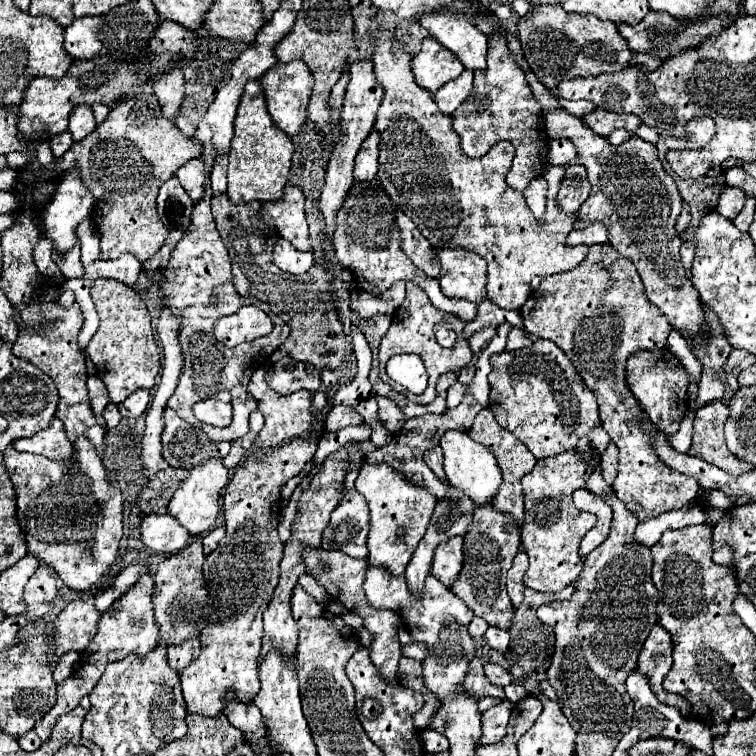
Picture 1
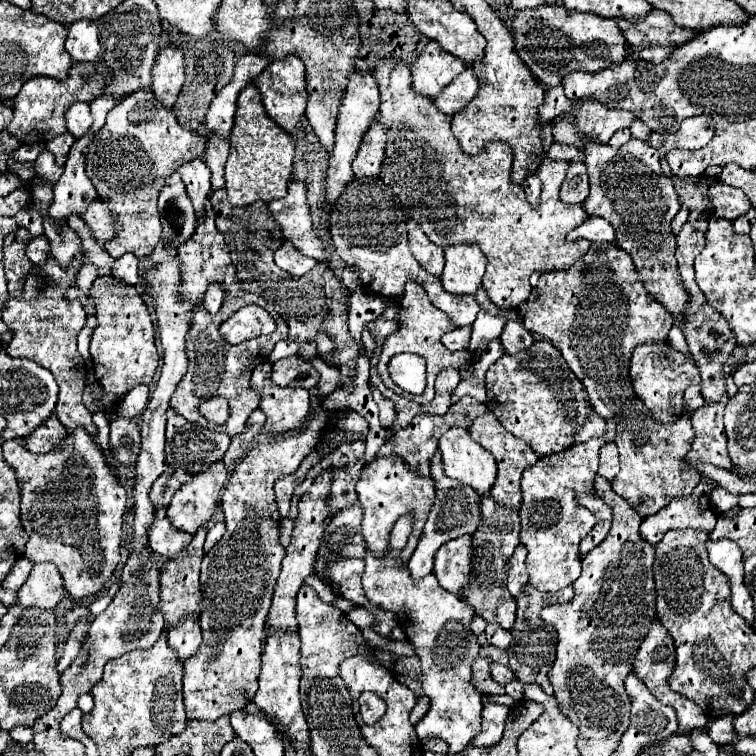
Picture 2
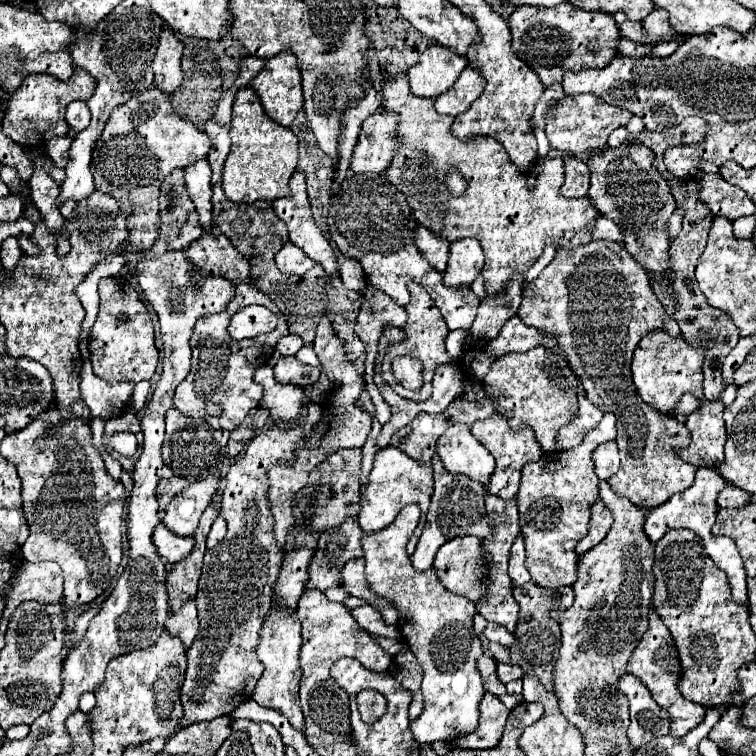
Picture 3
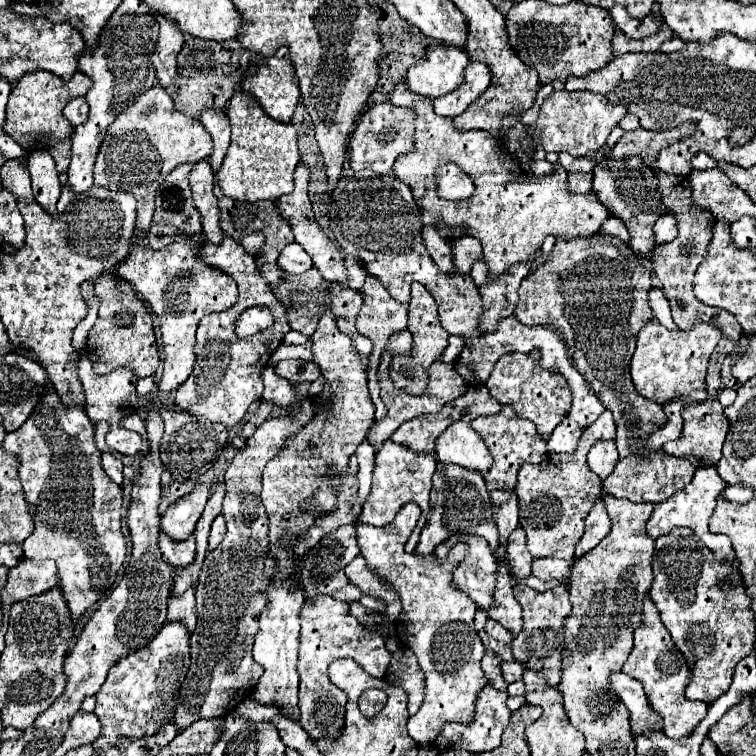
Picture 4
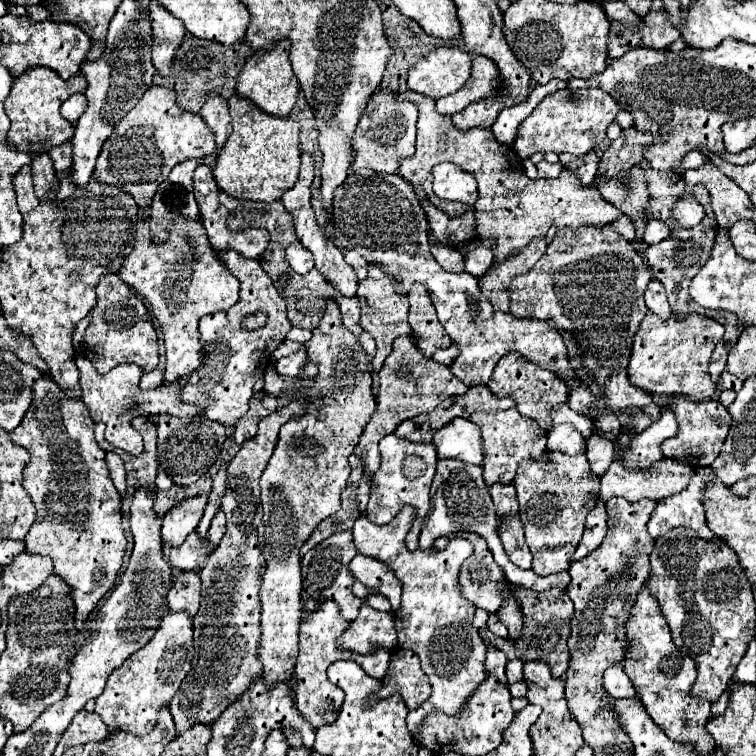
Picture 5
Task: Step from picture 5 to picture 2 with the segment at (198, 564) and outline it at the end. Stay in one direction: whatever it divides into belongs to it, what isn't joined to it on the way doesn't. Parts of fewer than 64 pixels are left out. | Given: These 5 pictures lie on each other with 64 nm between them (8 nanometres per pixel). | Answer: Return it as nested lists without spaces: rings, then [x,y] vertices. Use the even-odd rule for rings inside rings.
[[[156,518],[156,520],[152,520],[152,524],[148,528],[148,546],[156,554],[162,554],[166,558],[174,558],[190,542],[192,542],[192,534],[172,528],[168,518]]]

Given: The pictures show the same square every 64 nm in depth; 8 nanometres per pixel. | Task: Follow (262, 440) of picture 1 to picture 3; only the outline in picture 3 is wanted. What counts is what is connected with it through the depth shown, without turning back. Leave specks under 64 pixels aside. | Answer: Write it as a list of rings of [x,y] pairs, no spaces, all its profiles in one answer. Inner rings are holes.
[[[268,364],[256,368],[254,380],[264,388],[264,398],[260,406],[270,412],[274,424],[288,424],[300,418],[300,412],[306,404],[302,388],[296,388],[292,384],[278,384]]]

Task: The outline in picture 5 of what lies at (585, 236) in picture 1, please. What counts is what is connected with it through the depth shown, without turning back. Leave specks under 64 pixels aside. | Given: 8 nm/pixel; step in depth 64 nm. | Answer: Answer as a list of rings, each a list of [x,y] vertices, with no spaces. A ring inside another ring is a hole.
[[[620,216],[620,220],[614,220],[614,222],[612,222],[612,228],[614,228],[614,232],[618,232],[620,236],[624,236],[624,240],[628,240],[628,242],[636,240],[634,224],[632,224],[632,220],[628,220],[628,216]]]

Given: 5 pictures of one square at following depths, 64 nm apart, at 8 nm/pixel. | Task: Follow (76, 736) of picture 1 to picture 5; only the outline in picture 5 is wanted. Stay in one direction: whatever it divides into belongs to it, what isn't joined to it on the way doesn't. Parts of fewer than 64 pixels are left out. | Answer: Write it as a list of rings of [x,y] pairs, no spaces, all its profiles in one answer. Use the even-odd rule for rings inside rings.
[[[80,710],[74,716],[68,730],[64,732],[64,738],[68,738],[68,748],[78,746],[78,744],[86,744],[90,740],[104,740],[106,736],[108,736],[108,728],[100,720],[100,716],[94,712],[90,714],[86,710]]]

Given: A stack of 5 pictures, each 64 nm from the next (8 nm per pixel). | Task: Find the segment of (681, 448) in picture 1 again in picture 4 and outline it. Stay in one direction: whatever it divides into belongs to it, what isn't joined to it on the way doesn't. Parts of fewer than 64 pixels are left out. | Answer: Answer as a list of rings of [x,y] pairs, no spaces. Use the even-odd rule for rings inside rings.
[[[590,236],[590,238],[558,238],[556,246],[550,254],[550,260],[540,266],[532,276],[526,276],[520,284],[520,302],[514,310],[514,316],[526,324],[526,326],[552,326],[560,332],[562,340],[566,342],[568,352],[572,354],[572,364],[576,370],[588,380],[588,386],[592,392],[596,392],[596,398],[614,414],[618,436],[616,446],[620,452],[620,460],[616,464],[616,470],[602,482],[604,490],[610,492],[616,498],[628,498],[630,502],[664,502],[672,494],[684,490],[694,476],[694,466],[688,460],[680,460],[674,456],[668,456],[662,448],[656,452],[650,452],[650,456],[642,456],[644,448],[644,436],[652,432],[652,428],[660,428],[664,424],[664,410],[660,404],[654,404],[646,398],[642,398],[632,380],[630,380],[630,358],[636,348],[638,332],[644,324],[654,320],[654,312],[648,304],[648,292],[652,288],[652,272],[642,266],[640,258],[630,250],[628,246],[618,240],[616,236]]]

